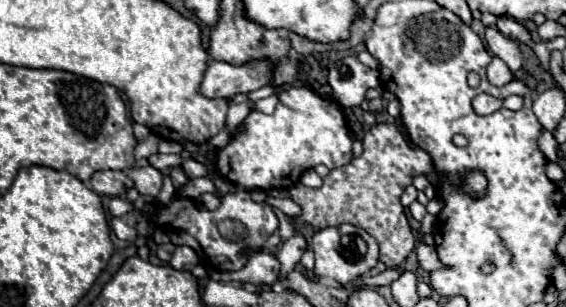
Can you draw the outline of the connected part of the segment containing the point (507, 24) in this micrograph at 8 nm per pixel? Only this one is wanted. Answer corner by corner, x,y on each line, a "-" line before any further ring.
501,16
501,18
497,20
497,28
499,28
501,34
505,34
505,36
511,38
511,40
517,40
517,42
527,44
527,46
533,44
531,34
527,32
527,28
521,26
521,24
519,24
515,18
511,18
511,16

